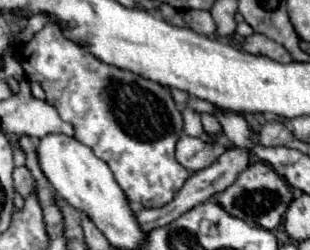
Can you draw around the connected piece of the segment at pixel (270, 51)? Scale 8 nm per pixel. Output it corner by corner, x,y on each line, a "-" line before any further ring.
252,34
246,38
244,42
244,50
250,52
250,54
262,54
262,56
268,56
276,62
290,62
292,56
288,54
288,50
280,44
276,44
274,40
262,36
262,34

